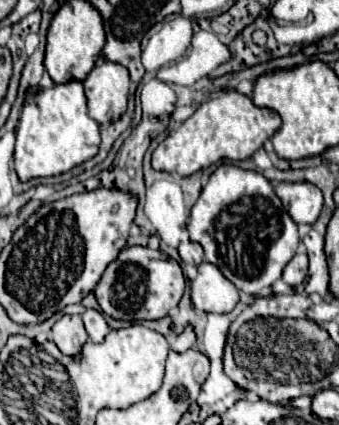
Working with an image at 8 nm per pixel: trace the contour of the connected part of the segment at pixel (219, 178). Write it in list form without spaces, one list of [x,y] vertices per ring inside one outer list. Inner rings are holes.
[[[221,164],[211,174],[207,186],[201,190],[199,200],[191,208],[187,230],[191,240],[203,246],[205,260],[215,264],[221,274],[245,294],[259,294],[263,288],[269,288],[281,276],[287,262],[295,256],[299,244],[297,224],[291,222],[291,216],[283,210],[283,204],[271,188],[271,182],[255,170],[241,170],[233,164]]]

